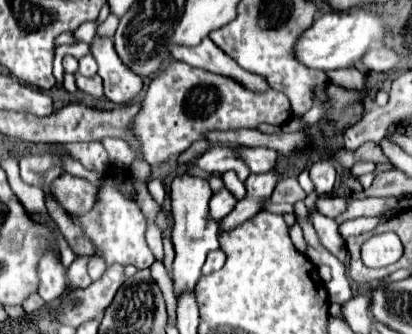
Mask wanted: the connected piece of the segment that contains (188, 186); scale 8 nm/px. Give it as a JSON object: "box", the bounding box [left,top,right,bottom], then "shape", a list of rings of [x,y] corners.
{"box":[170,174,220,296],"shape":[[[180,174],[172,180],[170,202],[172,202],[172,218],[174,218],[172,242],[174,242],[174,250],[176,250],[176,258],[174,258],[174,290],[176,290],[176,296],[186,288],[194,290],[194,286],[200,278],[200,270],[204,266],[206,254],[210,250],[218,250],[220,230],[218,230],[216,220],[212,220],[212,216],[208,212],[210,196],[212,196],[210,184],[202,178]]]}

